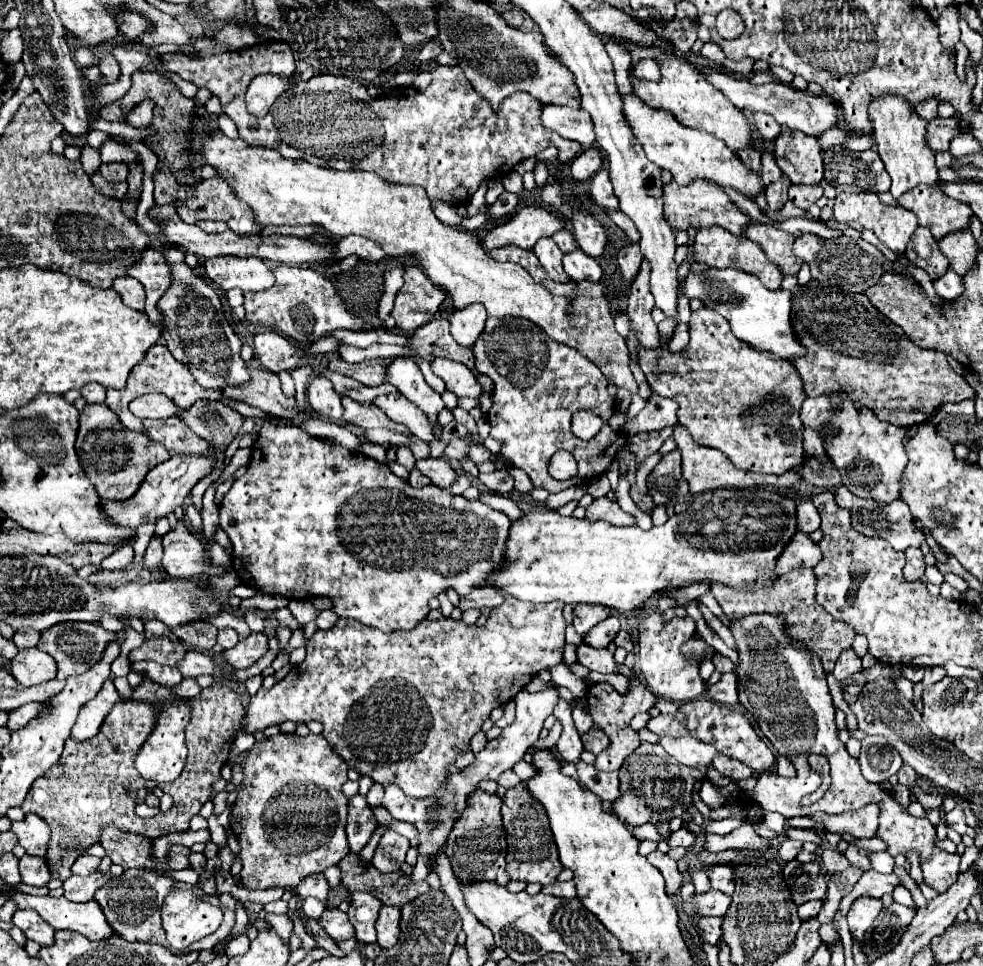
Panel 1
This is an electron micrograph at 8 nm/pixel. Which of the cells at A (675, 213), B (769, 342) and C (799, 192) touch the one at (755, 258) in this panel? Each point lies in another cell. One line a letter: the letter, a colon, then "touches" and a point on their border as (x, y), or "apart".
A: touches (722, 227)
B: touches (747, 272)
C: apart

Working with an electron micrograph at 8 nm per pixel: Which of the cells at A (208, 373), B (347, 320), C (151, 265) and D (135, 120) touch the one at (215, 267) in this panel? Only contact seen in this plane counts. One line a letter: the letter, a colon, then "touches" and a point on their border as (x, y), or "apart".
A: touches (209, 281)
B: touches (267, 287)
C: apart
D: apart

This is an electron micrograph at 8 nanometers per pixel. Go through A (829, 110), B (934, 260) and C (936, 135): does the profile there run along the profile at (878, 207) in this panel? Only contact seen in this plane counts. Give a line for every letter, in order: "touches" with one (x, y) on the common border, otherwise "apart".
A: apart
B: touches (909, 239)
C: apart

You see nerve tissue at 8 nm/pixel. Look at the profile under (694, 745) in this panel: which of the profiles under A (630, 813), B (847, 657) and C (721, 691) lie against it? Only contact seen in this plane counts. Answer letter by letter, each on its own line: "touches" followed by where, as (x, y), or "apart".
A: touches (676, 760)
B: apart
C: apart

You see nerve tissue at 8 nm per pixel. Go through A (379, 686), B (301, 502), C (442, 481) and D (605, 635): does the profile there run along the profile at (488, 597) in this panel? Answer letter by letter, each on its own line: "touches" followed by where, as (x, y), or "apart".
A: touches (500, 604)
B: touches (471, 591)
C: apart
D: apart

